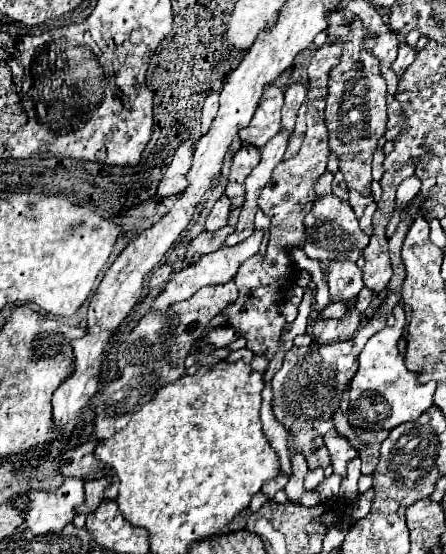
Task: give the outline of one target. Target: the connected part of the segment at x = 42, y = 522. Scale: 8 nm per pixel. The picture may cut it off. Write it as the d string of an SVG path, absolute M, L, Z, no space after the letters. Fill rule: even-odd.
M67 478L57 490L27 492L27 504L21 512L33 534L57 534L75 516L75 506L83 502L83 480Z

